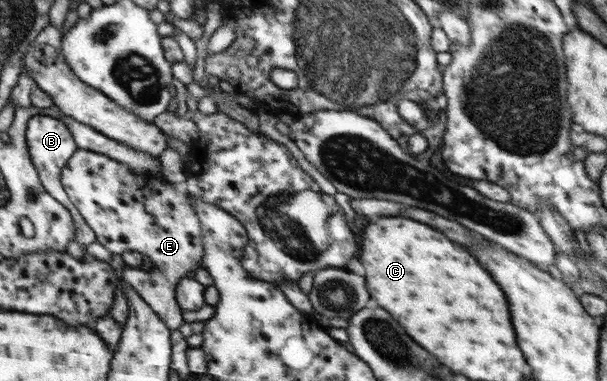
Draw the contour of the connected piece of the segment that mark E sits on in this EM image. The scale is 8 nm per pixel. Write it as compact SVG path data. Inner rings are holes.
M80 149L73 159L69 160L64 171L64 185L89 226L98 233L98 241L113 255L123 255L130 249L138 251L143 256L147 255L152 260L154 267L149 271L144 271L141 267L127 266L123 272L124 280L139 291L172 330L181 329L181 325L185 324L187 319L185 310L178 301L178 285L189 273L197 273L203 268L203 261L207 255L204 223L200 213L193 206L186 186L169 182L161 176L137 174L125 162L120 162L109 154L88 149Z

